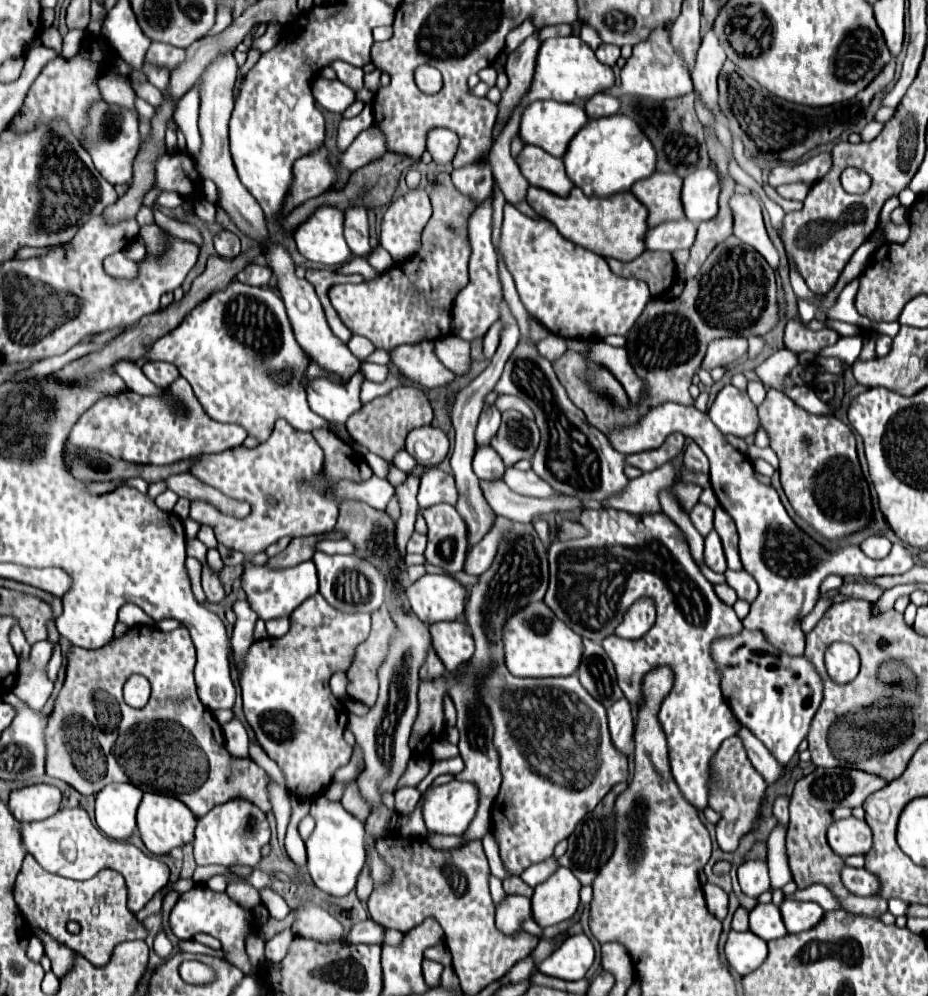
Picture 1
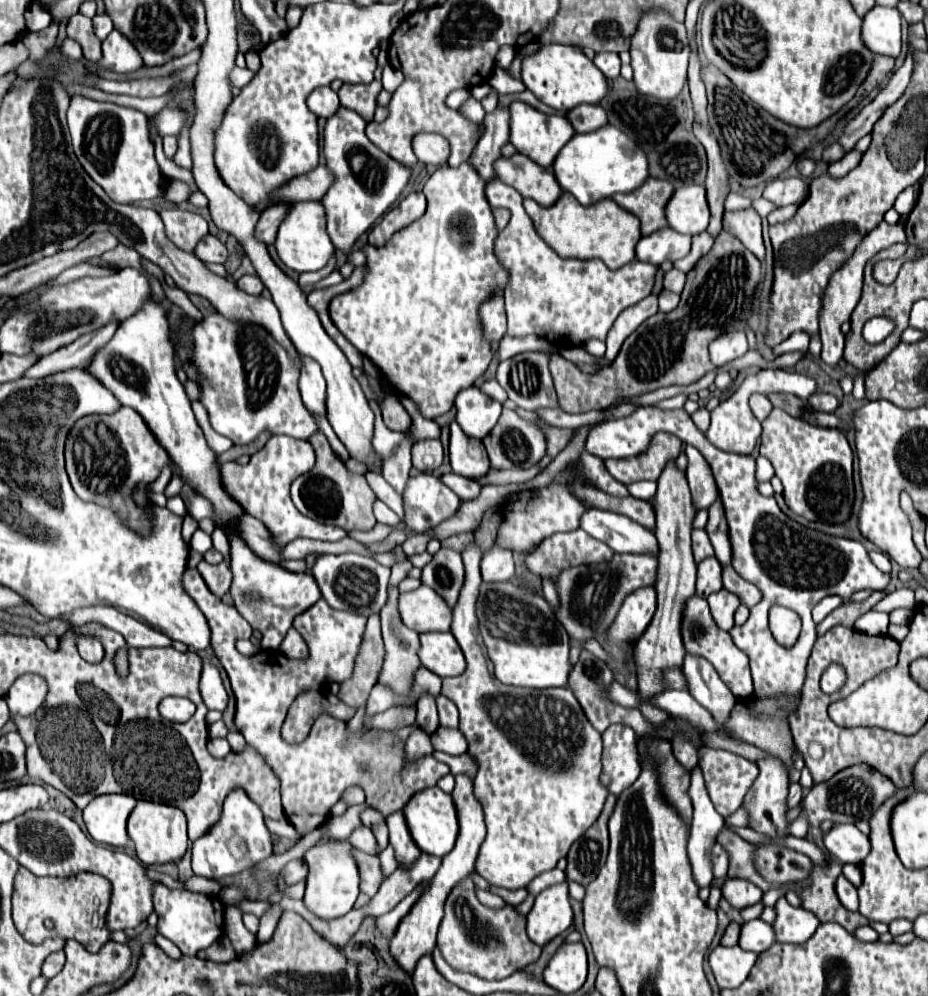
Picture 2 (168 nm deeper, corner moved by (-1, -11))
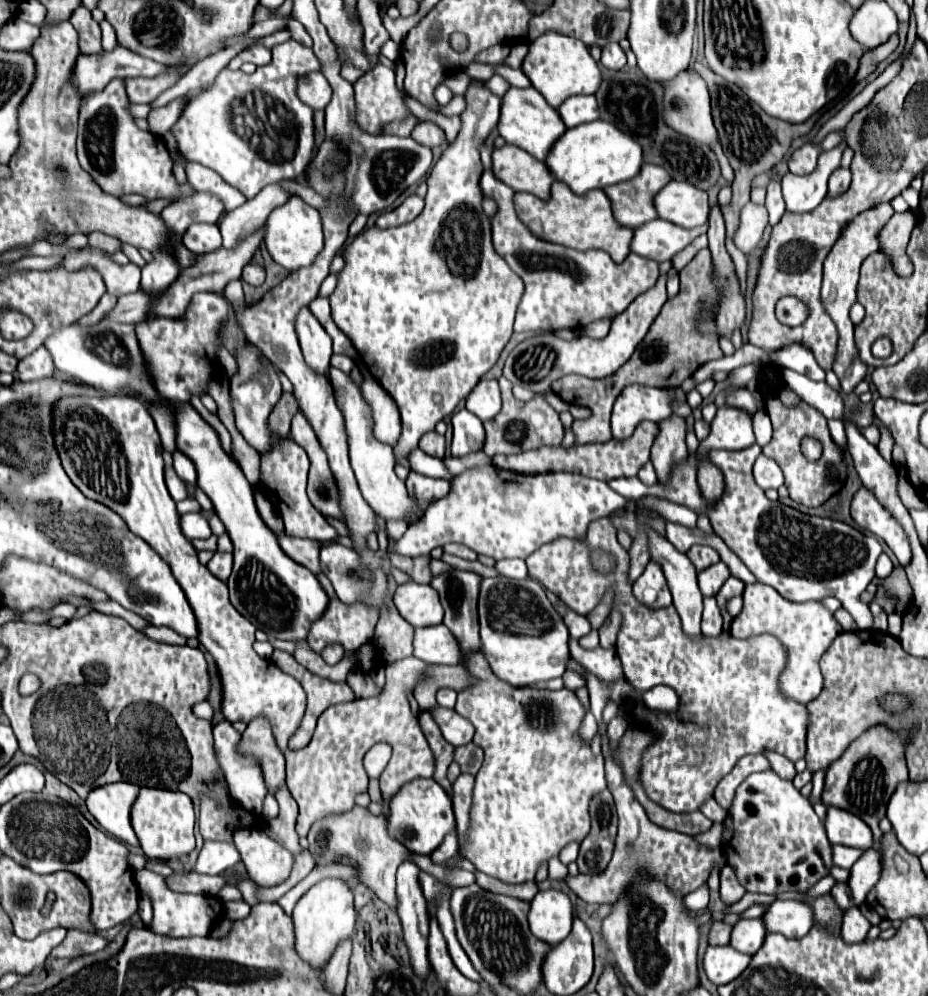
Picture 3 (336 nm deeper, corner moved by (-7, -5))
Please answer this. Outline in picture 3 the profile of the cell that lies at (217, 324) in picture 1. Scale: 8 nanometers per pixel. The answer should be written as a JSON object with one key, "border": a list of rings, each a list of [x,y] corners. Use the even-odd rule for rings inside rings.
{"border":[[[244,341],[242,347],[238,347],[236,353],[238,359],[238,371],[230,377],[230,403],[234,411],[234,421],[238,431],[244,435],[244,439],[256,449],[266,451],[278,437],[268,431],[268,415],[274,409],[274,405],[282,397],[282,385],[278,379],[278,369],[270,363],[270,359],[250,341]]]}

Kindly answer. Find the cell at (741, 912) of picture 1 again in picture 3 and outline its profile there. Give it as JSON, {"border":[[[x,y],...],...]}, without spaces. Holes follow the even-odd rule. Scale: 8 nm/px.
{"border":[[[716,921],[710,929],[710,945],[728,945],[730,933],[732,933],[732,925],[724,921]]]}

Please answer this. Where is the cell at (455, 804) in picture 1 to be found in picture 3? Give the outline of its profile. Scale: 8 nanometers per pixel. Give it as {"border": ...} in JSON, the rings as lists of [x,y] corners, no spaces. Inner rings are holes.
{"border":[[[414,779],[390,801],[388,827],[390,835],[394,835],[394,839],[398,839],[406,849],[418,855],[430,855],[440,847],[444,837],[456,829],[452,799],[434,779]]]}

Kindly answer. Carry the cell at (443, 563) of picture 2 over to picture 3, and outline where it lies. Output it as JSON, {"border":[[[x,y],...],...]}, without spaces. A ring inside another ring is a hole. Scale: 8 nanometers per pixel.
{"border":[[[450,569],[446,573],[434,575],[430,585],[438,591],[440,603],[444,607],[444,625],[456,635],[458,643],[462,645],[462,653],[470,653],[480,647],[480,625],[478,625],[478,611],[476,611],[476,601],[478,601],[478,583],[480,575],[472,571],[462,571],[462,569]]]}

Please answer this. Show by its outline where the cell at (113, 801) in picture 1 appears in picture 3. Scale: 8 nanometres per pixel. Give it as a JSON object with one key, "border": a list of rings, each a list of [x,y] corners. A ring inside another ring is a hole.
{"border":[[[122,781],[90,791],[86,805],[90,815],[100,823],[104,831],[136,847],[138,839],[130,825],[130,809],[136,797],[138,797],[138,785]]]}

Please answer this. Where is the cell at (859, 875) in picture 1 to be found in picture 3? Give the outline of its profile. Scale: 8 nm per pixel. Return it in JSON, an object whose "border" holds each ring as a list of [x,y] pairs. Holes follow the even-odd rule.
{"border":[[[836,881],[836,885],[832,887],[830,895],[834,897],[836,905],[838,905],[842,911],[846,911],[846,909],[850,909],[850,907],[856,907],[856,903],[854,903],[854,899],[852,899],[852,893],[850,893],[850,887],[848,887],[848,883],[844,883],[844,881]]]}

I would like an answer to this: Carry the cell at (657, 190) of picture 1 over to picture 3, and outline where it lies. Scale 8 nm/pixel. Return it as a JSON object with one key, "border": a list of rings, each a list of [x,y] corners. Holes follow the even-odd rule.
{"border":[[[644,165],[642,175],[638,175],[638,179],[606,187],[604,191],[612,201],[612,209],[616,213],[618,223],[636,229],[648,221],[658,219],[654,197],[670,181],[672,179],[666,169],[658,165]]]}

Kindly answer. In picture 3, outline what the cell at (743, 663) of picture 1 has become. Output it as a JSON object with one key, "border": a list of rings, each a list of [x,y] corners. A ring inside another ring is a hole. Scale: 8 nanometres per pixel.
{"border":[[[772,769],[750,775],[738,787],[726,817],[722,851],[726,851],[728,865],[736,869],[746,891],[768,895],[806,891],[818,879],[826,877],[832,867],[830,841],[810,801],[792,781],[782,779]]]}

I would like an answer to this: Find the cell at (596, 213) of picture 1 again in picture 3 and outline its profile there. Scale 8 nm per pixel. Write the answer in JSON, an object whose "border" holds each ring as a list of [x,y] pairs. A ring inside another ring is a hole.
{"border":[[[554,181],[550,201],[542,201],[530,193],[516,193],[514,201],[518,207],[518,217],[526,223],[532,233],[538,235],[538,239],[546,239],[550,243],[580,251],[602,249],[616,263],[622,263],[630,255],[634,229],[624,227],[614,219],[612,203],[604,191],[590,191],[590,195],[574,195],[566,183]]]}

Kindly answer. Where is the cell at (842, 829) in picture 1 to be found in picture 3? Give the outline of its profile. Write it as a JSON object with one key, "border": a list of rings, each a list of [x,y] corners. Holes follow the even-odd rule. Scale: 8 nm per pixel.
{"border":[[[828,809],[826,815],[826,835],[830,843],[840,843],[854,849],[870,849],[874,843],[872,829],[856,815],[842,809]]]}

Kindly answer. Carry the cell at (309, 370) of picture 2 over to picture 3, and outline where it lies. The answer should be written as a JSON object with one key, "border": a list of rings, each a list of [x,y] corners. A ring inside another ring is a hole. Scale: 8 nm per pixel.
{"border":[[[304,307],[298,313],[296,333],[308,367],[316,375],[326,375],[330,367],[330,357],[332,357],[332,339],[330,335],[326,335],[326,331],[318,323],[318,319],[310,313],[308,307]]]}

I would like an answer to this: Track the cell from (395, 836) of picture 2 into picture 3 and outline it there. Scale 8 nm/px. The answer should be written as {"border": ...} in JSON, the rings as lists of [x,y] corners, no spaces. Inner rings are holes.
{"border":[[[404,859],[396,873],[396,897],[398,897],[398,915],[404,927],[406,945],[410,945],[410,959],[414,971],[420,977],[430,973],[428,965],[428,923],[426,923],[426,899],[418,881],[420,867],[412,859]]]}

